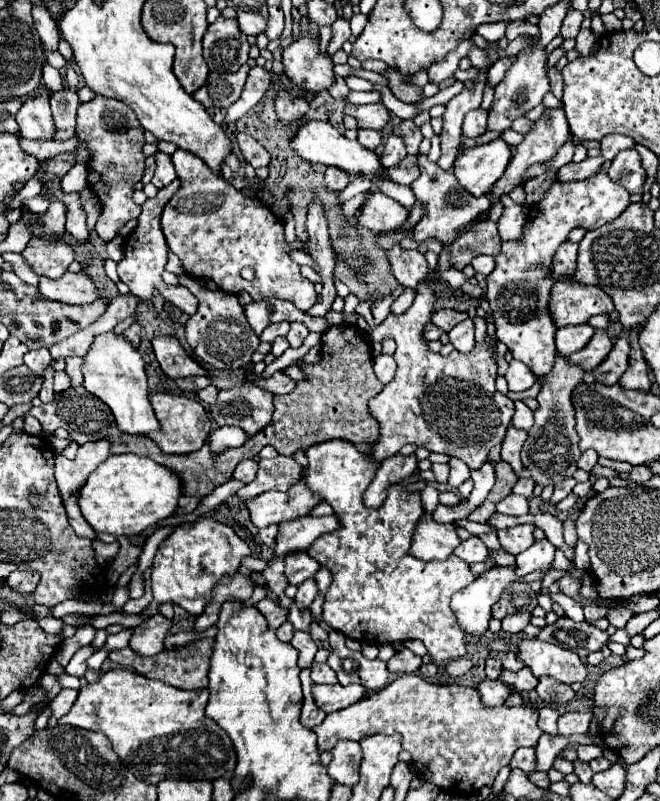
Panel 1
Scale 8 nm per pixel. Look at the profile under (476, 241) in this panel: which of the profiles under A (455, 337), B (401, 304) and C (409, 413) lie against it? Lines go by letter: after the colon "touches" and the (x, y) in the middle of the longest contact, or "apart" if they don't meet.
A: apart
B: apart
C: touches (450, 254)

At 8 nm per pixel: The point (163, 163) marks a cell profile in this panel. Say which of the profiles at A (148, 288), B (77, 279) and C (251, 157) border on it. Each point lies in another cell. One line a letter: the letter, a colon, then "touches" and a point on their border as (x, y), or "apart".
A: touches (167, 184)
B: apart
C: apart

